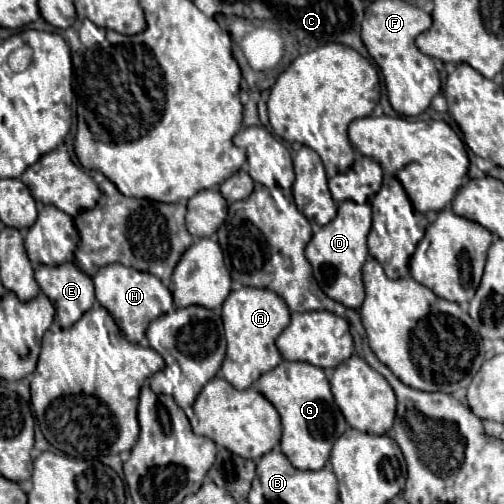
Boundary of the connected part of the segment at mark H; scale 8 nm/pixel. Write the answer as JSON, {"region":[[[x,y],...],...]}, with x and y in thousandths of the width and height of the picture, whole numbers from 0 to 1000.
{"region":[[[224,522],[196,534],[196,542],[185,550],[185,562],[188,562],[192,597],[220,621],[220,629],[228,633],[228,641],[260,681],[280,681],[288,673],[288,657],[296,641],[315,625],[339,621],[347,613],[335,573],[308,546],[288,538],[272,538],[272,534]]]}

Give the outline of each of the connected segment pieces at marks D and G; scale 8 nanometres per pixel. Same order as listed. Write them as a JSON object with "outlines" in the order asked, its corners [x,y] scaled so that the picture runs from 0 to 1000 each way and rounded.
{"outlines":[[[[681,399],[673,407],[669,431],[637,450],[605,490],[605,510],[621,530],[625,558],[649,589],[673,597],[692,613],[712,613],[724,593],[716,530],[728,510],[728,466],[736,458],[738,417],[732,403],[712,405],[704,399]]],[[[562,716],[546,732],[522,740],[510,756],[510,772],[546,804],[558,823],[562,867],[558,891],[589,931],[641,931],[653,915],[661,879],[688,855],[688,835],[669,808],[669,863],[665,863],[665,796],[653,772],[653,756],[637,728],[613,720]]]]}

